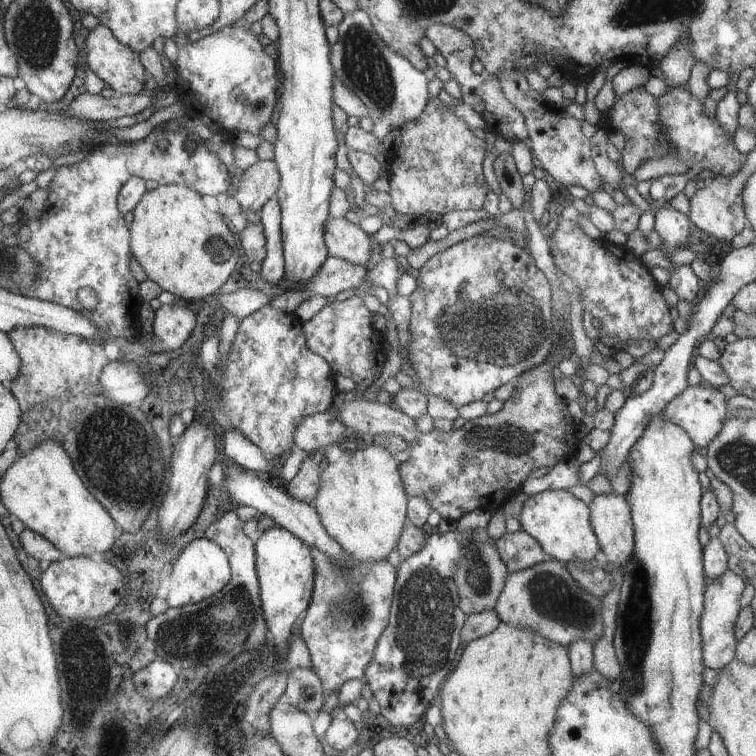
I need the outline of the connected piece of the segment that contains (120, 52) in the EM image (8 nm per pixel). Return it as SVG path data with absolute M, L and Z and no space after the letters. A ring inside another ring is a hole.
M99 25L89 32L86 40L86 53L84 54L87 68L91 70L100 80L116 91L117 95L138 95L144 90L144 70L145 66L140 64L140 56L136 50L122 45L114 37L110 28Z

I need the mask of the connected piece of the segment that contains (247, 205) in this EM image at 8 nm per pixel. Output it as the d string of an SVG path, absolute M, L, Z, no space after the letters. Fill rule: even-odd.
M259 160L243 172L234 196L242 211L259 214L280 187L280 176L274 160Z

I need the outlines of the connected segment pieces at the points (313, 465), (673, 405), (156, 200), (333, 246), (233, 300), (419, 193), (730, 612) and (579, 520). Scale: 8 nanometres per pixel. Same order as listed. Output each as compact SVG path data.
M318 449L309 455L302 464L300 471L290 480L285 492L292 499L310 505L318 495L320 474L326 464L325 450Z
M706 383L705 386L689 386L664 408L661 416L674 425L680 425L692 438L693 444L696 444L698 449L703 452L720 434L725 420L730 416L725 404L728 393L726 389L712 387Z
M186 184L159 185L155 190L147 191L134 208L134 221L130 228L130 232L134 232L134 258L146 271L148 279L158 284L162 291L174 294L187 305L202 303L202 298L221 290L231 279L242 256L236 236L222 216L208 210L202 202L202 195Z
M330 218L325 228L325 242L330 257L340 257L352 265L368 267L372 251L371 237L346 218Z
M245 287L234 293L218 292L218 295L211 297L210 303L217 308L222 306L226 312L237 316L240 322L252 312L270 305L273 298L272 295L265 294L263 291Z
M438 96L429 98L427 106L417 120L407 121L401 128L402 144L387 152L389 168L386 178L390 182L391 206L397 214L412 216L418 220L425 214L444 216L451 211L474 210L482 213L482 204L488 194L488 184L482 176L482 160L486 142L478 140L474 132L458 118L453 110L441 102Z
M729 569L719 578L708 580L704 614L700 621L701 636L704 638L704 664L707 668L720 671L736 658L738 639L734 636L734 622L737 622L738 612L741 612L740 594L744 592L744 588L744 580Z
M547 489L529 496L518 519L521 529L539 543L546 555L566 564L574 560L592 561L601 550L592 520L588 520L588 516L592 516L592 510L588 510L588 506L570 492L563 489Z

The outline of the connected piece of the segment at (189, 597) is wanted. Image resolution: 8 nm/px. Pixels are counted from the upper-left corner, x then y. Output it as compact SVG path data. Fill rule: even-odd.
M205 537L191 541L182 550L180 557L174 564L174 569L169 580L171 586L166 598L170 607L181 608L186 605L200 603L210 599L221 592L232 579L232 563L229 556L220 545Z

